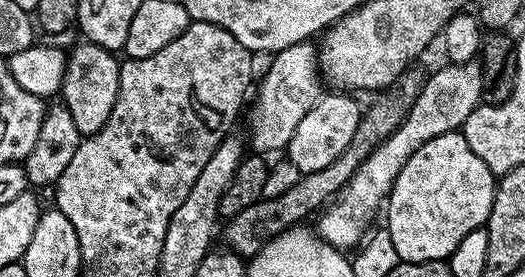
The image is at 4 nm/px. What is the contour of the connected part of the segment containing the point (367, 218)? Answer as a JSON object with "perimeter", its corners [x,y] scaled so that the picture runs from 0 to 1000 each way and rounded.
{"perimeter":[[[909,217],[876,231],[848,231],[846,245],[823,267],[802,303],[798,336],[779,375],[770,433],[754,458],[752,480],[709,542],[686,588],[674,639],[646,693],[638,718],[604,787],[602,834],[632,892],[653,906],[680,895],[703,819],[720,747],[739,715],[749,661],[766,617],[766,599],[815,505],[844,480],[882,462],[888,422],[916,375],[922,282],[918,235]]]}

